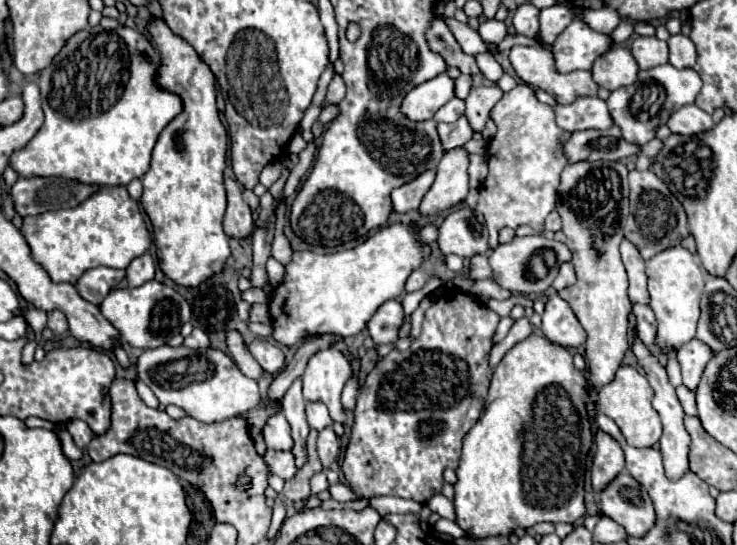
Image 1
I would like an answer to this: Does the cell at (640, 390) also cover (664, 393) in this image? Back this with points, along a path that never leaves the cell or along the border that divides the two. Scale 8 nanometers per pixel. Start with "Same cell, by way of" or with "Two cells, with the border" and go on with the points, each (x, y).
Two cells, with the border (646, 375), (651, 387), (654, 389), (652, 404), (657, 413), (659, 413), (662, 423), (662, 435), (657, 446)

